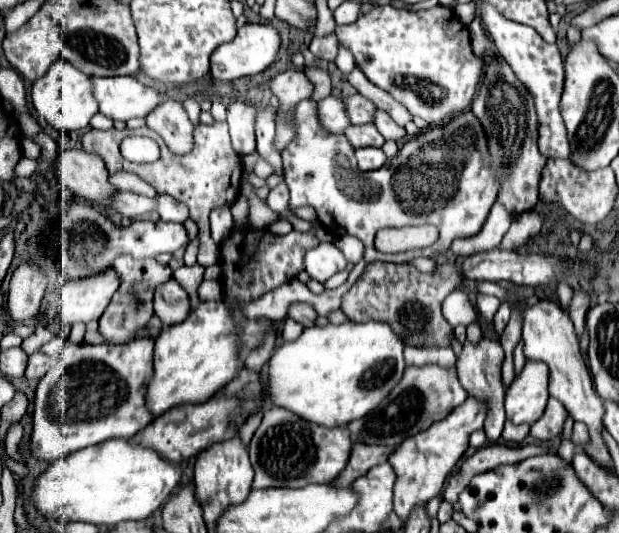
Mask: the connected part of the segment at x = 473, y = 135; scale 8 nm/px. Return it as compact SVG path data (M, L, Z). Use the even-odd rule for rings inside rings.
M303 100L295 108L295 124L297 136L283 150L285 164L285 184L291 192L289 208L313 206L319 214L321 224L328 229L335 229L336 224L347 234L357 236L365 244L365 258L355 264L345 284L333 290L325 290L321 296L315 296L305 284L289 282L263 298L245 304L243 312L249 318L271 318L285 320L287 308L293 302L309 302L319 312L319 320L327 322L327 314L341 308L341 300L355 284L355 280L363 274L365 264L375 260L385 262L411 262L413 258L433 254L445 254L455 238L475 236L495 202L499 180L489 170L489 154L487 154L487 138L483 134L481 122L473 116L471 110L461 112L449 124L433 126L427 132L405 142L399 154L387 160L385 166L373 172L359 172L355 166L355 148L347 142L343 134L331 134L323 130L317 116L317 102ZM347 156L347 160L345 160ZM433 224L439 228L441 236L437 244L425 250L411 250L401 254L381 254L373 248L375 232L381 228L403 228L403 226L421 226Z

